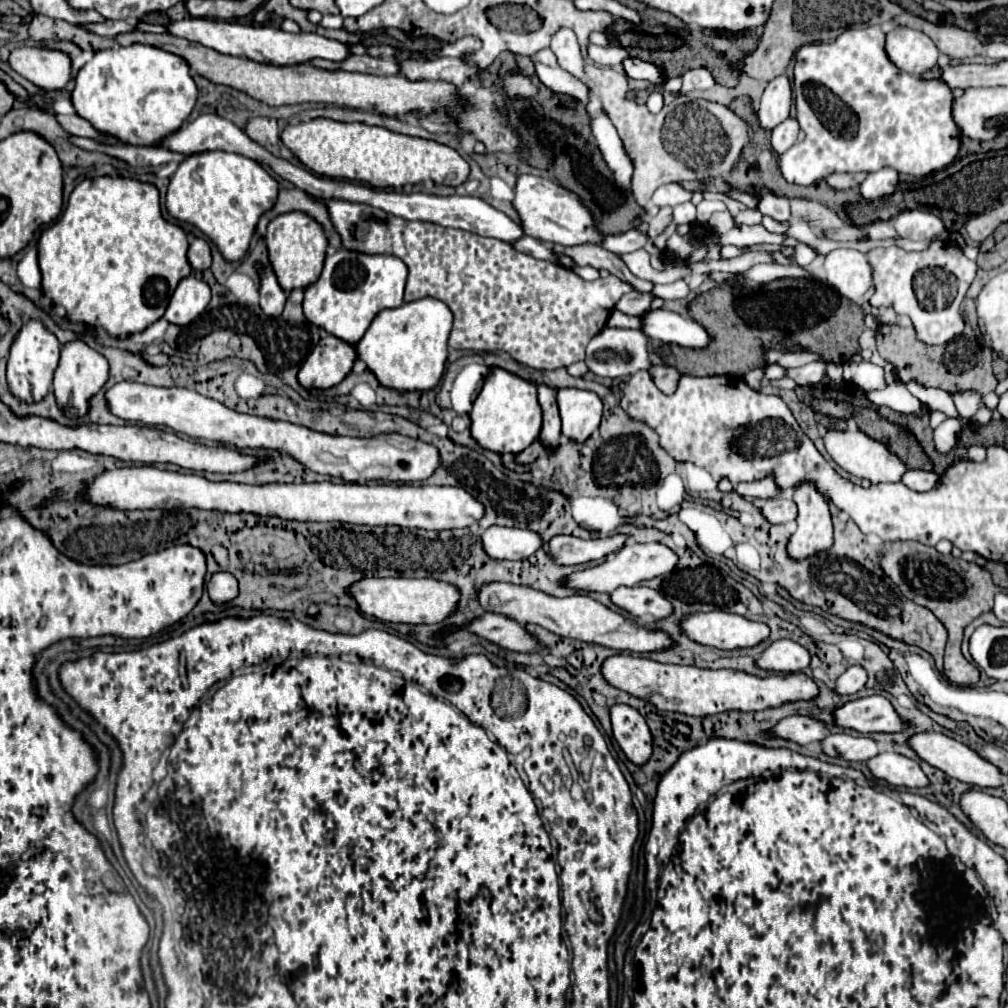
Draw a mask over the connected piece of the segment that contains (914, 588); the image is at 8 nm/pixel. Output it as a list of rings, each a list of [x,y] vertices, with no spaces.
[[[916,541],[908,543],[892,543],[892,549],[884,553],[882,559],[884,573],[896,583],[902,595],[908,595],[914,603],[930,609],[948,629],[948,645],[944,655],[944,673],[950,683],[956,685],[974,685],[980,681],[980,671],[976,665],[964,659],[960,645],[964,637],[964,629],[982,613],[992,609],[994,595],[1000,587],[994,585],[990,573],[964,559],[956,559],[952,555],[940,555],[934,547],[926,547]]]

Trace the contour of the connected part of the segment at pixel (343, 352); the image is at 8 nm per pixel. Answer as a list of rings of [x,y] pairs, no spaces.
[[[328,335],[320,339],[320,343],[314,347],[312,355],[304,361],[304,367],[300,367],[300,383],[304,387],[316,387],[316,389],[328,389],[340,383],[350,371],[356,361],[356,347]]]

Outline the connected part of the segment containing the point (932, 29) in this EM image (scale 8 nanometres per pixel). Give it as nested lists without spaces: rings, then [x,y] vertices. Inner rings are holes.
[[[904,13],[904,15],[896,17],[894,21],[926,33],[936,43],[936,47],[952,59],[966,59],[966,57],[982,55],[982,51],[984,51],[984,45],[980,43],[980,39],[974,33],[960,29],[956,25],[934,25],[912,13]]]

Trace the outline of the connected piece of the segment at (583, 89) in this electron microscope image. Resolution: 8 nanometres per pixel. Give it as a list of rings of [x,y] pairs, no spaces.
[[[534,63],[534,69],[536,69],[536,77],[554,93],[560,93],[560,95],[568,95],[576,101],[582,101],[586,103],[588,101],[588,87],[576,79],[574,75],[570,75],[568,71],[560,69],[560,67],[548,67],[544,63]]]

